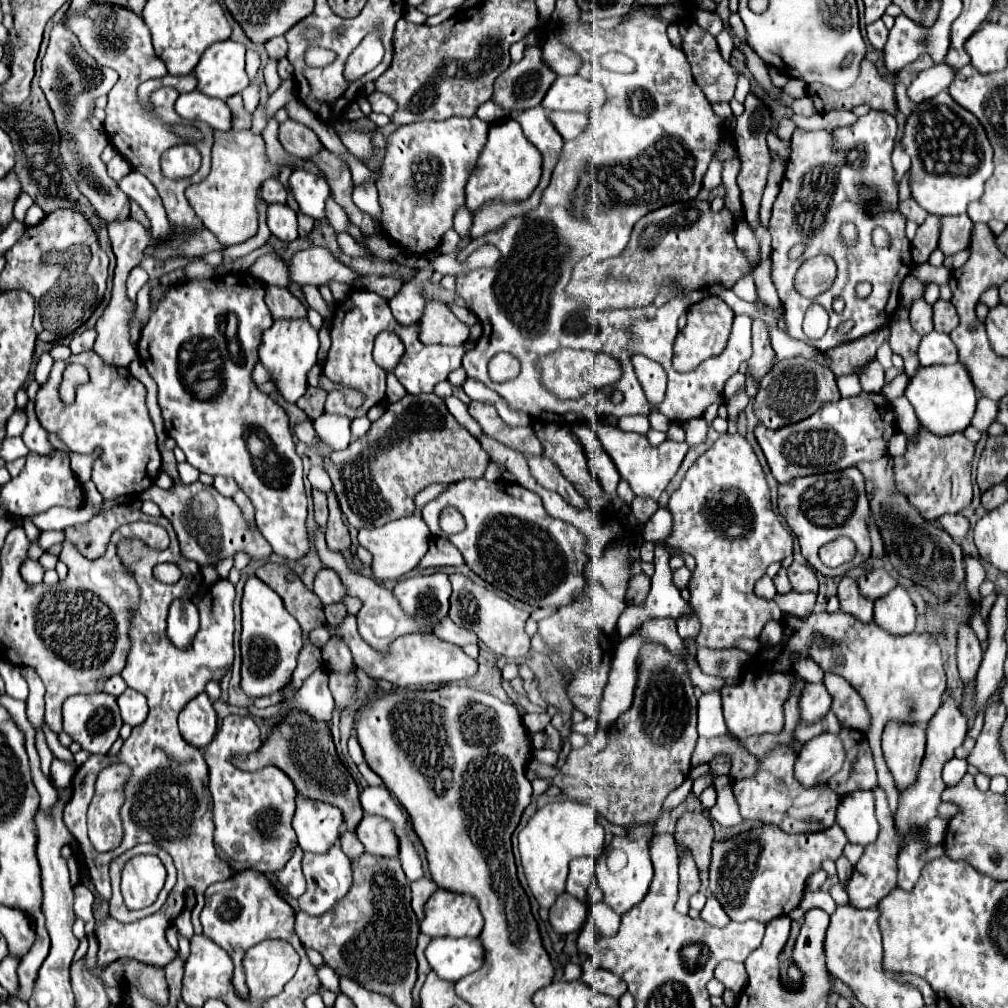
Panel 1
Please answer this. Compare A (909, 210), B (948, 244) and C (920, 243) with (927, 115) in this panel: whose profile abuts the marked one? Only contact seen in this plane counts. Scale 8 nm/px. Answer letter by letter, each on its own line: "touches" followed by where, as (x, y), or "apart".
A: touches (920, 204)
B: touches (953, 215)
C: touches (935, 214)

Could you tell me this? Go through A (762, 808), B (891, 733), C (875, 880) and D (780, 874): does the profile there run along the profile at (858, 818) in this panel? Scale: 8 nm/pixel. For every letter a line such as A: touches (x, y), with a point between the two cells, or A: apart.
A: touches (835, 813)
B: apart
C: touches (876, 819)
D: touches (843, 831)

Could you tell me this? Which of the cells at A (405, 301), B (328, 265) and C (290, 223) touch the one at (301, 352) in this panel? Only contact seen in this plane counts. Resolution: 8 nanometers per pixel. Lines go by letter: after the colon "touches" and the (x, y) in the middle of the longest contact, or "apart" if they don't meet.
A: apart
B: apart
C: apart

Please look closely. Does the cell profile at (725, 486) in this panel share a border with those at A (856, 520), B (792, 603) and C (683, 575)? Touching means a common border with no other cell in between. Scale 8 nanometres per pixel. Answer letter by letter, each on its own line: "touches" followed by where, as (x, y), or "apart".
A: touches (788, 528)
B: touches (778, 606)
C: touches (689, 579)

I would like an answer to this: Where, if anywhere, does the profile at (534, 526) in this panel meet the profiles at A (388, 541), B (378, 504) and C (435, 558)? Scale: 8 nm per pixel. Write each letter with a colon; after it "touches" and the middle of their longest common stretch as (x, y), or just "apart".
A: touches (426, 524)
B: touches (466, 478)
C: touches (453, 546)

